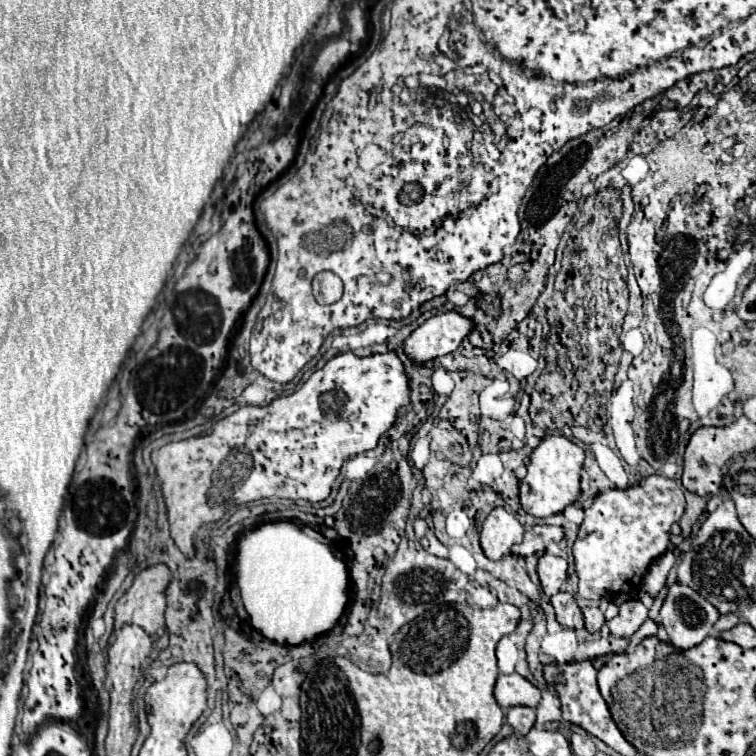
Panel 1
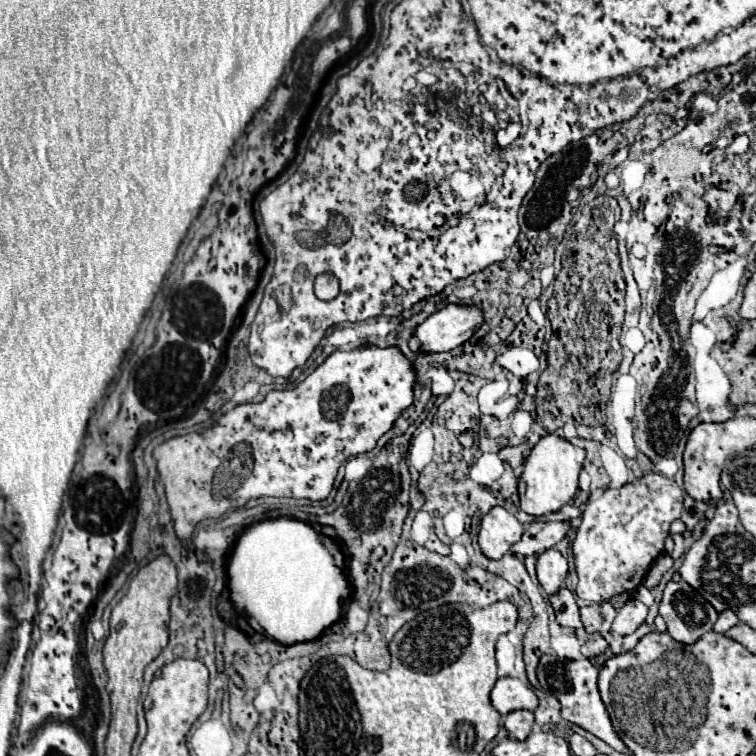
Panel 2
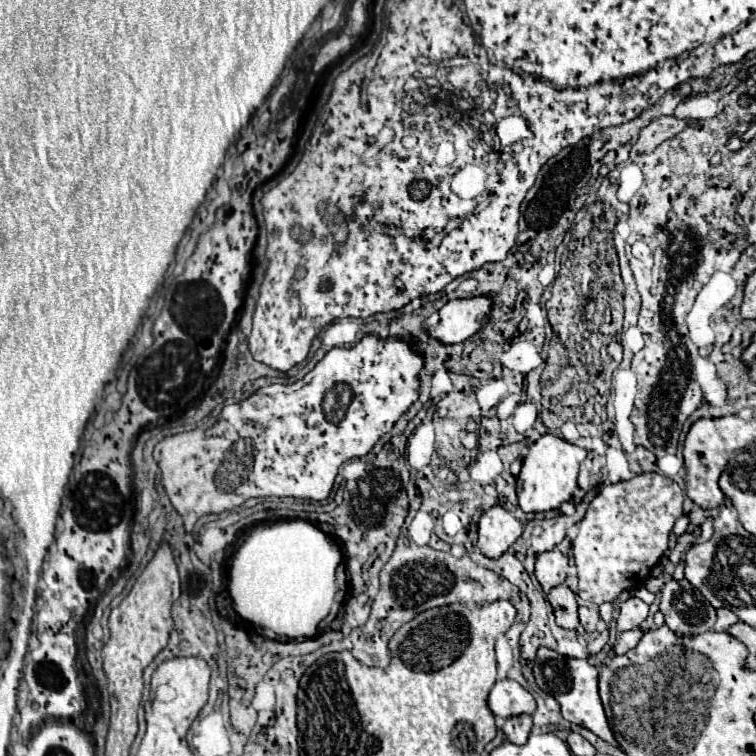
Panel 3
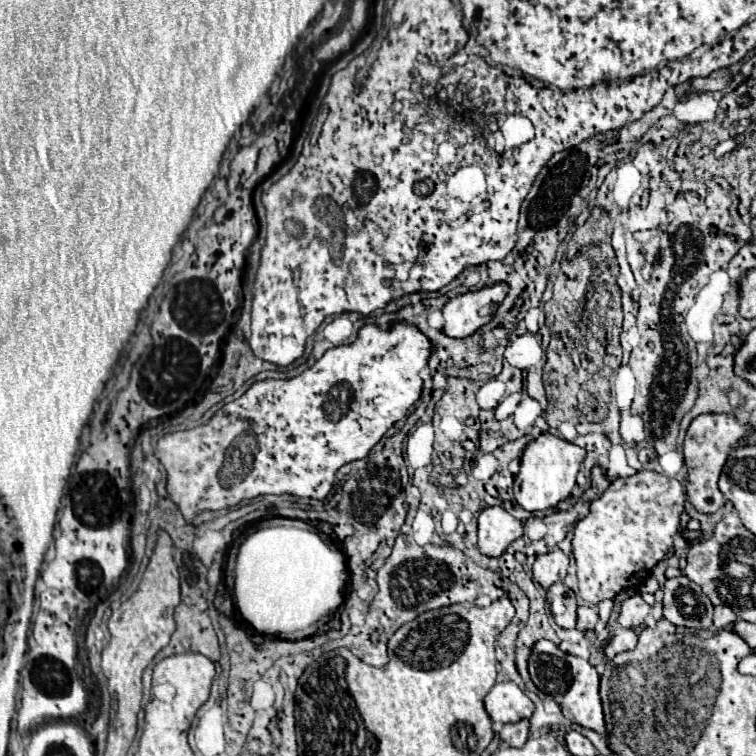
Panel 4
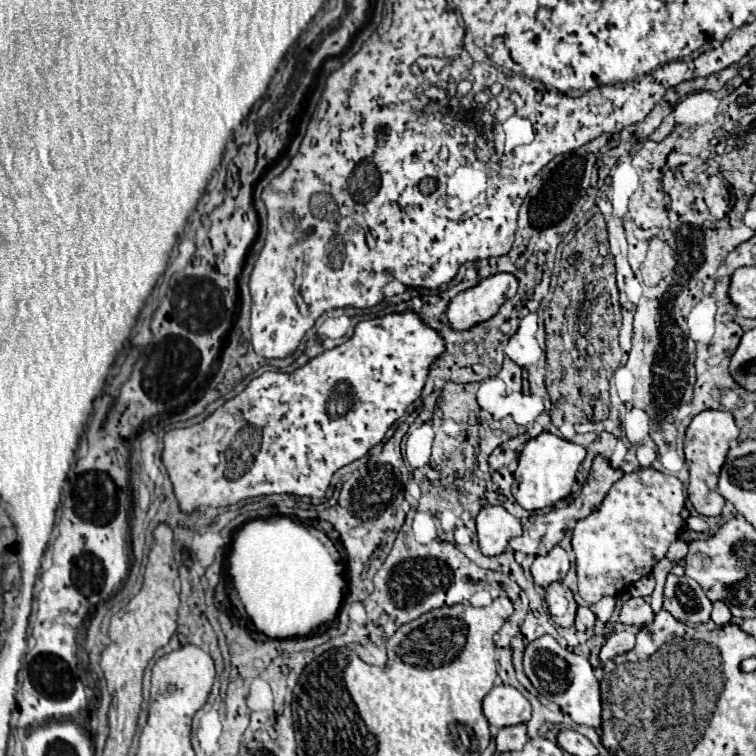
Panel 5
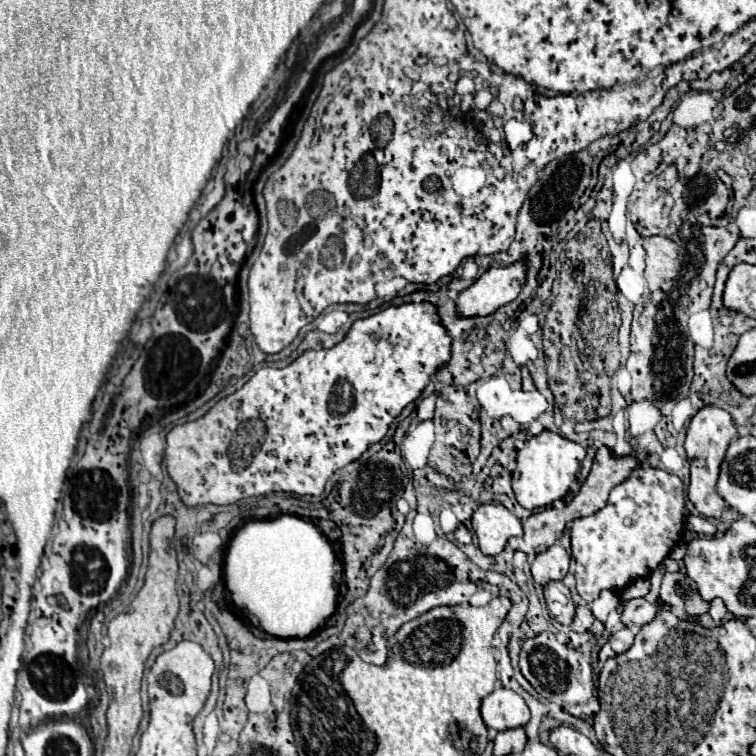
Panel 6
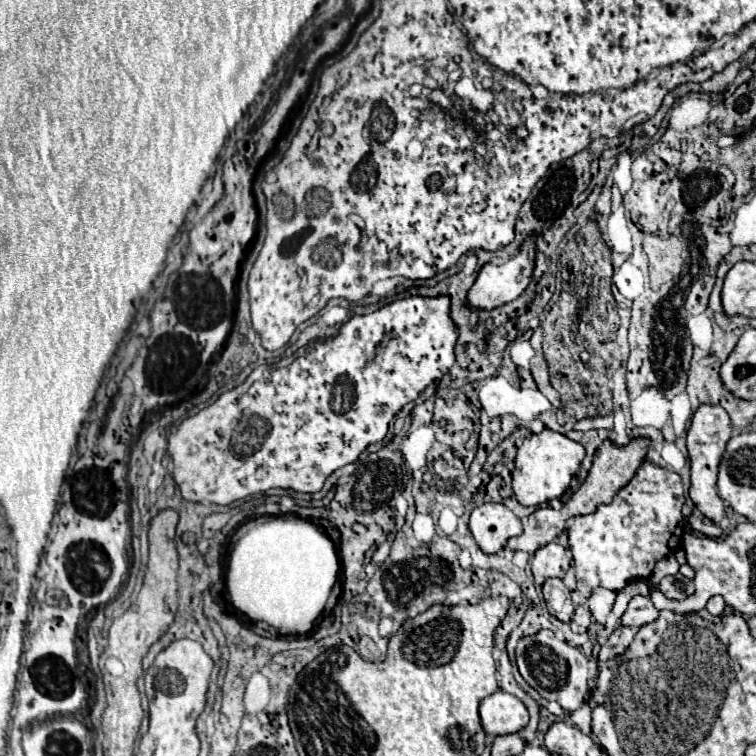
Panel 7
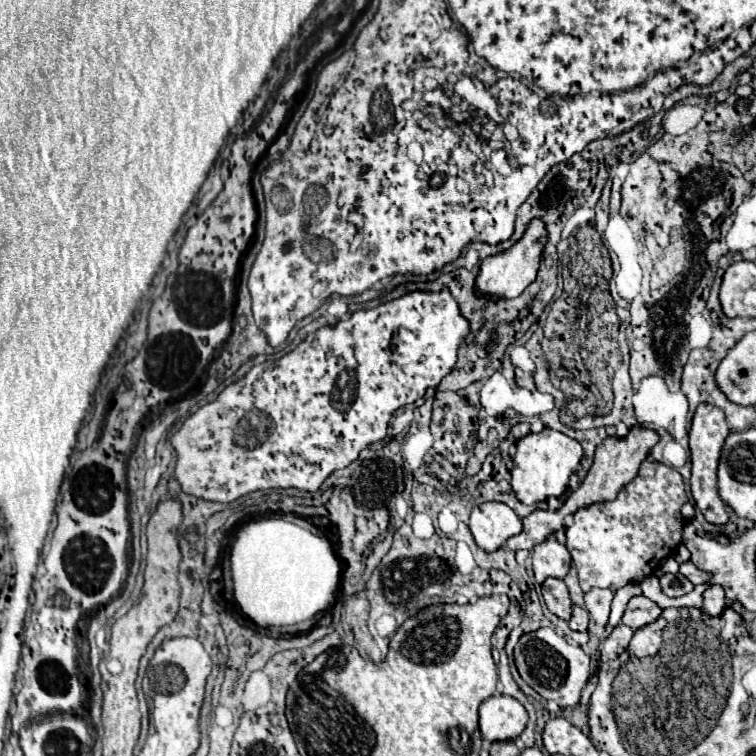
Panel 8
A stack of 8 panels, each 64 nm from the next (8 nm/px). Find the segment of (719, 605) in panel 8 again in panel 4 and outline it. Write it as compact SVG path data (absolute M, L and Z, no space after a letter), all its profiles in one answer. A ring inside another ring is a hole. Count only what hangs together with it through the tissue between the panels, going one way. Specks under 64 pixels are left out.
M716 606L714 608L714 626L718 630L726 630L736 622L736 614L728 606Z

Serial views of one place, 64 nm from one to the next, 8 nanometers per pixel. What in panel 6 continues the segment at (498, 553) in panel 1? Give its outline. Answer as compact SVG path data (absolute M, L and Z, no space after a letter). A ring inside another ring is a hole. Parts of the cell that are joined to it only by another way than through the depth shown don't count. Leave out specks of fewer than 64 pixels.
M480 504L476 508L476 512L472 514L472 528L474 528L474 534L478 536L478 546L484 554L488 556L496 556L504 550L508 538L512 536L522 536L522 524L520 520L502 504Z

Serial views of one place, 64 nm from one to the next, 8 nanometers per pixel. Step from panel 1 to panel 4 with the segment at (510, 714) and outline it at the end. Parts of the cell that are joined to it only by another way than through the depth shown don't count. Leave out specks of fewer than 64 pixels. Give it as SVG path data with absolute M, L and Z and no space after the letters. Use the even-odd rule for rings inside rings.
M520 720L516 724L506 724L500 730L500 740L504 746L512 746L512 748L522 748L528 740L528 730L530 730L530 722L528 720Z

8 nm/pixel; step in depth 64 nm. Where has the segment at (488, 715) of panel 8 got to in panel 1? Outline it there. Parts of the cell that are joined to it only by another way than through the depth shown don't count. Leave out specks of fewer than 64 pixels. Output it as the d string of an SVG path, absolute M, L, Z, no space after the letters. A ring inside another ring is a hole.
M500 674L496 680L494 698L502 710L512 706L536 708L540 702L540 690L520 674Z

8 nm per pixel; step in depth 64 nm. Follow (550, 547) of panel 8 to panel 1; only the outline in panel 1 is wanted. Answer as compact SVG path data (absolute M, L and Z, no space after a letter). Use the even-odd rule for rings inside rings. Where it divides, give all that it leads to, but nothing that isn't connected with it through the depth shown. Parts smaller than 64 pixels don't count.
M546 552L538 560L538 578L540 578L542 590L546 596L554 596L556 592L560 592L562 584L566 582L566 576L568 576L566 570L568 570L568 564L560 556Z

